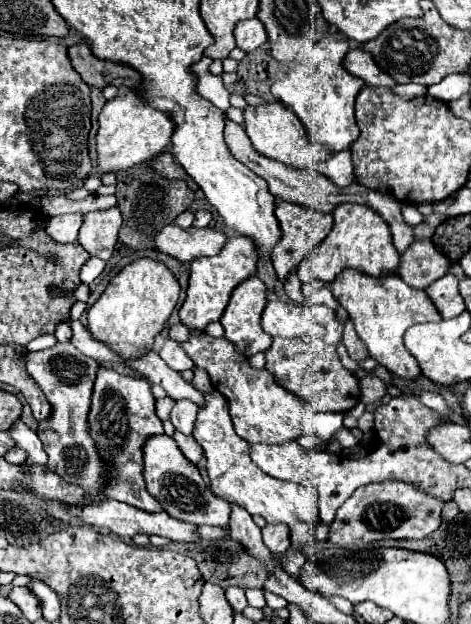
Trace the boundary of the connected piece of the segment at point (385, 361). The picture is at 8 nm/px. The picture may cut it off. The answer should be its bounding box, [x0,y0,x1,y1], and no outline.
[332,272,442,380]

